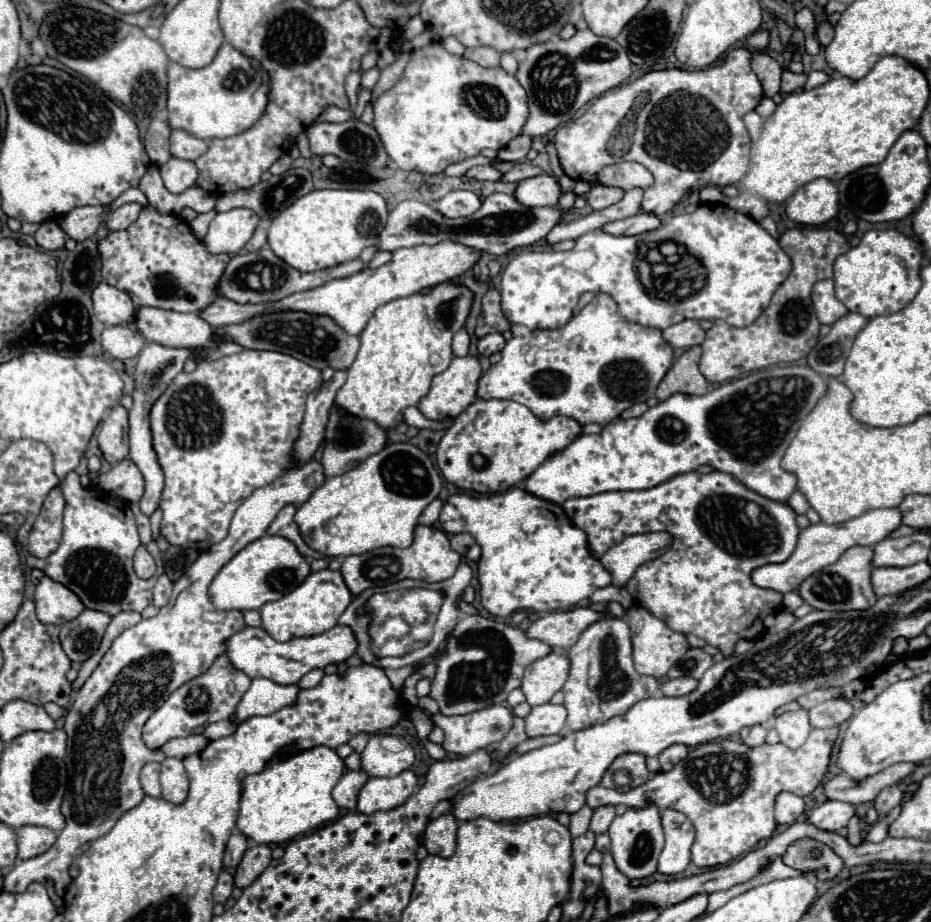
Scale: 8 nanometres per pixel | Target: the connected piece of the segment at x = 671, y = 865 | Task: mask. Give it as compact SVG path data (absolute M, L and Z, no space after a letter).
M678 810L662 812L662 828L666 836L666 846L658 858L658 872L666 876L676 876L690 864L690 846L694 842L694 826Z

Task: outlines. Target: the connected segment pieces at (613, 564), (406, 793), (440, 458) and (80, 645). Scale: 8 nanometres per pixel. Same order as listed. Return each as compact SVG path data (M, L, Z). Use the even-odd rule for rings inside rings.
M650 532L626 536L620 544L612 546L600 562L612 574L614 586L626 586L640 564L658 558L672 546L672 536L668 532Z
M404 770L392 778L370 778L358 794L358 812L374 814L402 806L416 790L418 778L412 770Z
M476 400L456 416L454 424L442 436L436 462L444 478L462 490L478 494L504 492L522 482L548 456L566 448L566 444L570 444L580 432L582 426L564 416L540 420L524 404L512 400ZM472 454L486 456L488 466L476 470L470 464Z
M84 610L74 620L64 622L60 628L60 644L66 656L72 662L84 662L90 658L100 646L108 622L110 616L98 610Z

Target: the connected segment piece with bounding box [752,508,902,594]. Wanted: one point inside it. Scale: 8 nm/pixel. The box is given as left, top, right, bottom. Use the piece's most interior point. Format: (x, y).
(819, 545)

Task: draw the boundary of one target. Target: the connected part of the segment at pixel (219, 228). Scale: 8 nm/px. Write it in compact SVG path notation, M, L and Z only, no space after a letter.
M246 208L216 214L202 242L212 254L238 254L254 234L258 220L260 218Z

